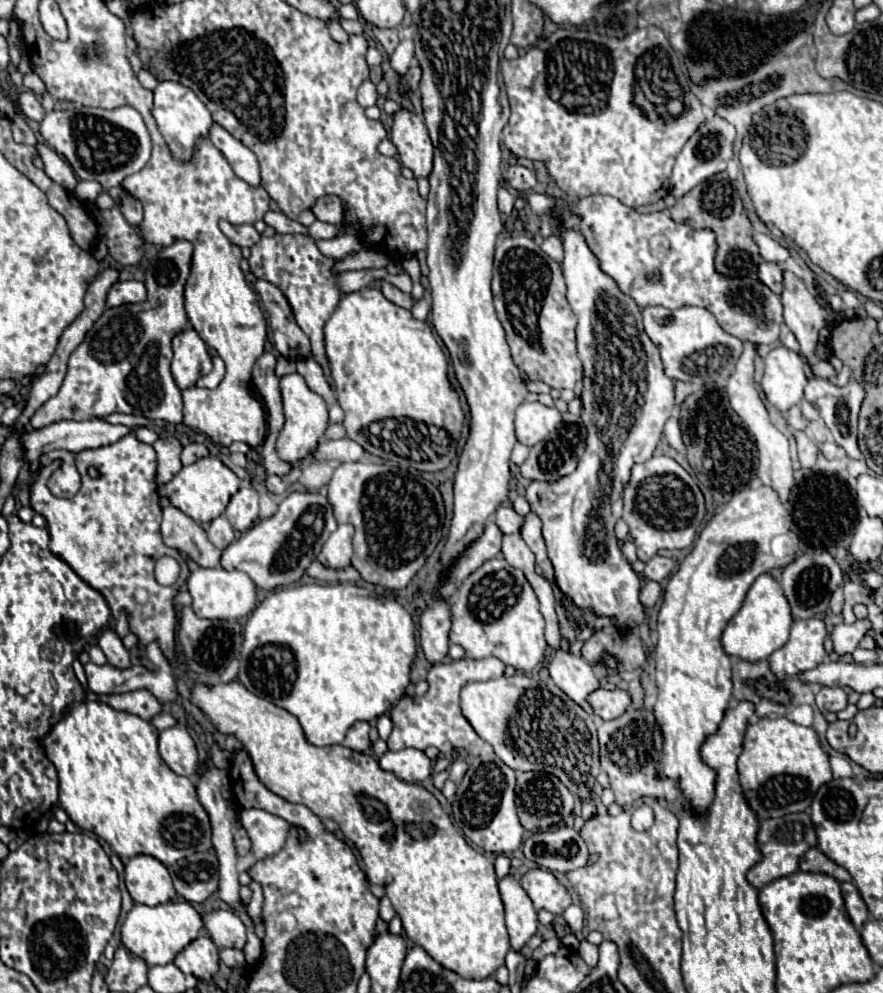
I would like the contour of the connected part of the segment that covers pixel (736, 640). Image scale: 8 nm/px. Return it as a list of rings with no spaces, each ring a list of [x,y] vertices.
[[[762,574],[750,586],[738,614],[724,628],[722,648],[728,656],[736,656],[744,662],[766,660],[774,650],[778,650],[786,644],[792,622],[794,620],[792,620],[792,614],[790,614],[790,606],[788,606],[788,600],[782,594],[780,584],[770,574]]]

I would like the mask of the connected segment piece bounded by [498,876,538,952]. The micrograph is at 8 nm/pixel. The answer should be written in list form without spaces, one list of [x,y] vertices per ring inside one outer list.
[[[506,876],[504,880],[500,880],[498,886],[506,908],[506,928],[510,934],[510,944],[512,950],[520,952],[526,946],[526,942],[536,934],[538,916],[528,894],[518,884],[518,880]]]

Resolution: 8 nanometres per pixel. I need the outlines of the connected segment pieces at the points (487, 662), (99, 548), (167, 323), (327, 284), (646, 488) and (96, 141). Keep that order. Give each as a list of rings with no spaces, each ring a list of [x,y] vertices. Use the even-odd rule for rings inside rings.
[[[494,656],[472,660],[472,658],[460,658],[452,660],[448,664],[434,664],[428,672],[428,692],[424,696],[404,696],[400,702],[392,708],[390,718],[394,724],[394,730],[388,738],[388,750],[404,750],[404,748],[416,748],[426,750],[428,746],[436,746],[442,754],[452,754],[452,750],[466,750],[470,754],[478,754],[484,746],[484,740],[474,732],[470,722],[460,712],[460,688],[466,682],[474,680],[490,680],[504,676],[506,664]]]
[[[128,434],[116,444],[76,454],[76,468],[82,476],[82,488],[72,498],[56,498],[50,494],[46,482],[54,472],[54,464],[44,466],[30,484],[30,506],[48,522],[50,552],[62,558],[86,584],[106,598],[114,618],[126,614],[130,630],[136,632],[142,646],[158,638],[166,658],[172,660],[176,626],[172,598],[184,586],[188,566],[178,550],[162,542],[162,508],[156,490],[154,448],[140,442],[134,434]],[[90,466],[100,470],[98,480],[86,474]],[[162,556],[172,556],[182,568],[180,578],[172,586],[160,586],[154,580],[154,564]],[[150,628],[154,630],[150,632]]]
[[[178,240],[162,248],[146,270],[148,298],[136,306],[136,324],[130,326],[130,308],[106,308],[104,314],[88,330],[84,342],[70,354],[66,378],[54,398],[50,398],[30,420],[32,428],[40,430],[60,420],[90,420],[106,418],[108,414],[134,414],[170,424],[182,422],[182,392],[176,386],[170,360],[170,340],[188,326],[184,312],[184,286],[190,276],[194,246]]]
[[[274,234],[272,238],[262,236],[262,240],[250,250],[250,258],[248,258],[250,270],[256,274],[256,278],[264,278],[276,284],[288,298],[298,326],[306,332],[306,336],[312,342],[312,356],[316,358],[316,362],[322,364],[326,376],[330,376],[330,368],[324,356],[322,326],[330,318],[330,314],[334,312],[340,300],[340,290],[334,280],[332,262],[334,262],[332,258],[320,254],[320,250],[314,244],[314,238],[304,234]]]
[[[652,456],[644,464],[632,468],[632,478],[624,486],[622,520],[630,528],[638,558],[648,562],[658,550],[680,550],[694,542],[696,530],[704,520],[704,496],[694,478],[672,458]]]
[[[70,108],[54,110],[40,122],[40,134],[48,146],[62,154],[80,180],[96,180],[104,188],[120,186],[130,174],[136,174],[150,160],[152,140],[142,116],[130,108]]]

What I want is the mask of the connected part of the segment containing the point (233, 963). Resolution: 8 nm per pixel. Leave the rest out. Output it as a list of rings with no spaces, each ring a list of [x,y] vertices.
[[[220,948],[220,960],[230,966],[230,968],[236,968],[236,966],[244,966],[244,954],[242,950],[234,950],[234,948]]]

